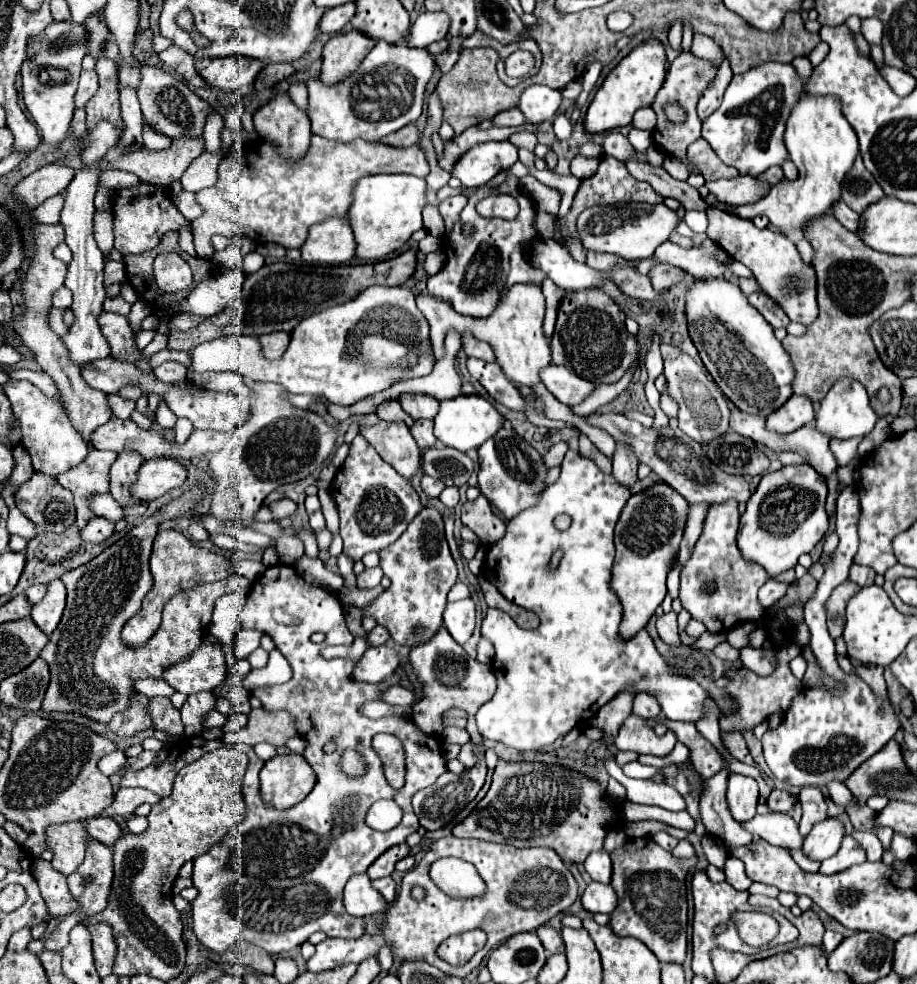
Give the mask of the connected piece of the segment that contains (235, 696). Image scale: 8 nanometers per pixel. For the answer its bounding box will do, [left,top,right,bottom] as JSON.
[225,687,251,715]

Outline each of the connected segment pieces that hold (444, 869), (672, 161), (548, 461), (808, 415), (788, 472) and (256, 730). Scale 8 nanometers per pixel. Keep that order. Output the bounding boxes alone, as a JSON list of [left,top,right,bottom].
[[431,857,485,897],[663,157,689,181],[543,441,567,467],[767,395,815,433],[737,467,829,579],[225,709,297,747]]

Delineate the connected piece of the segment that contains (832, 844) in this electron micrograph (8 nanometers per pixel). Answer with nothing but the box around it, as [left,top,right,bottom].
[801,819,845,861]

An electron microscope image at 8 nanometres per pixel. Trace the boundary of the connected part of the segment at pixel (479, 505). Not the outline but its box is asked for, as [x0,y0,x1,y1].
[461,495,507,547]

